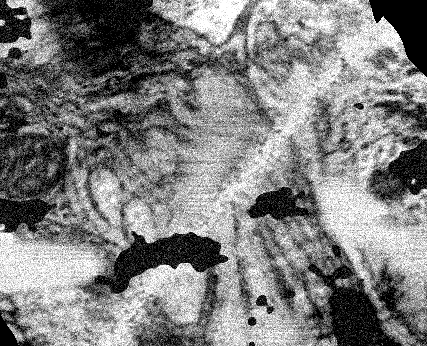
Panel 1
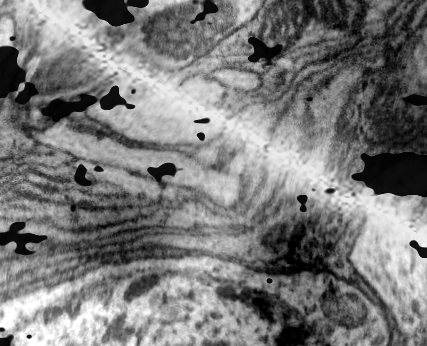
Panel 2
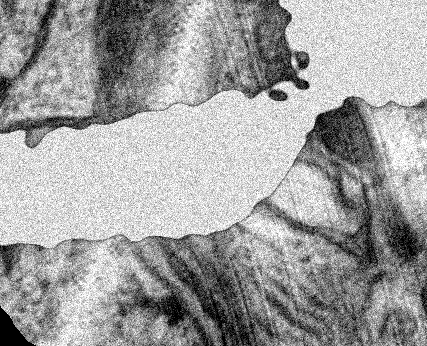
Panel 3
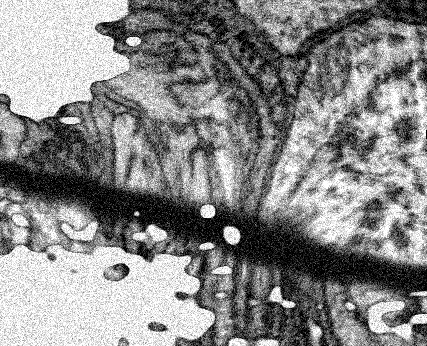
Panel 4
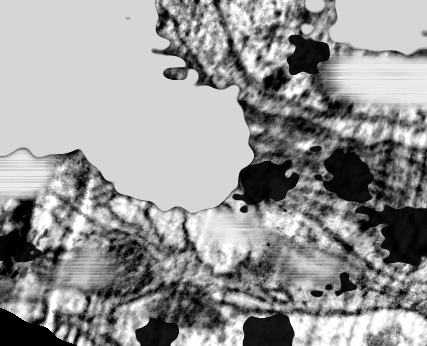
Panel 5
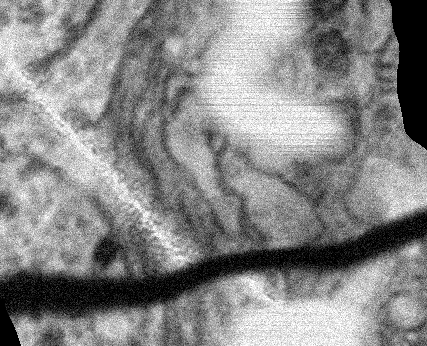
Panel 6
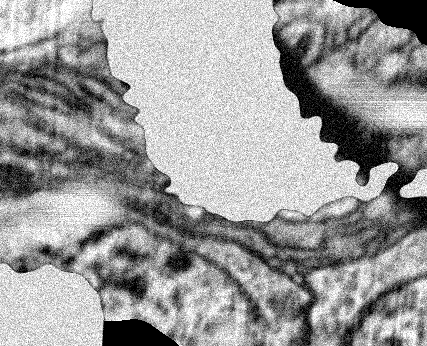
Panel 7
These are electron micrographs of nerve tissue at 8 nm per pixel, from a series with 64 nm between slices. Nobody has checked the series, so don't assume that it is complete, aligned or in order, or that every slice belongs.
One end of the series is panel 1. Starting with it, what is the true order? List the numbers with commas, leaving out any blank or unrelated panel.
1, 2, 3, 4, 5, 6, 7

